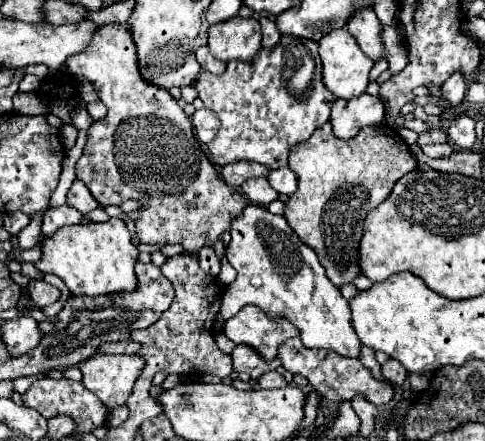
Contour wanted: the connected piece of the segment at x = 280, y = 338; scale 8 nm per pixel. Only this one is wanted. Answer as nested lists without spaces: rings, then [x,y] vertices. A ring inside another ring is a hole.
[[[248,305],[248,307],[244,307],[236,317],[232,317],[232,319],[228,319],[228,321],[224,323],[224,333],[226,333],[228,339],[232,339],[236,345],[240,345],[240,343],[250,345],[250,347],[254,347],[264,359],[274,359],[276,353],[278,353],[278,347],[280,347],[282,343],[286,343],[288,339],[292,339],[298,331],[296,331],[296,327],[294,327],[288,319],[280,319],[280,317],[272,319],[272,317],[270,317],[268,313],[264,313],[260,307]]]

